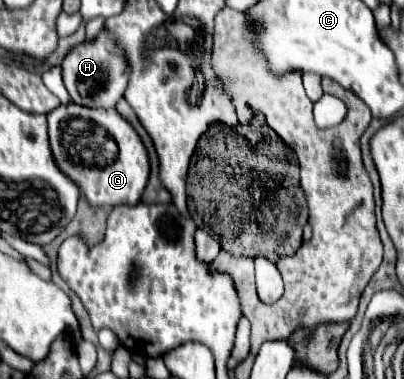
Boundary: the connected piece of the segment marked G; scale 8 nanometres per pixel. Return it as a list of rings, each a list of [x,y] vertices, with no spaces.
[[[71,102],[67,106],[59,106],[53,112],[49,112],[47,120],[49,120],[49,140],[51,140],[55,162],[59,162],[59,168],[67,176],[71,176],[75,184],[79,184],[81,192],[87,196],[87,200],[91,200],[91,206],[103,206],[111,210],[119,204],[137,204],[141,200],[151,170],[149,156],[135,128],[115,108],[107,108],[107,110],[87,108]]]

